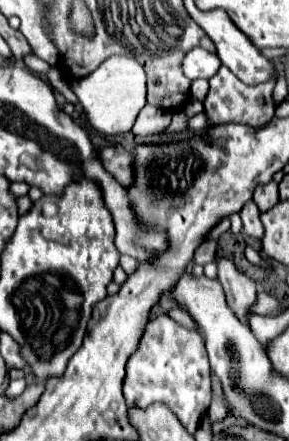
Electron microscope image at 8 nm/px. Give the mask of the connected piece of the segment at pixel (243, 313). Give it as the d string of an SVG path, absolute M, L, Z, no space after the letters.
M219 259L217 267L219 267L217 279L223 285L227 305L239 317L239 321L243 321L249 327L249 319L253 315L251 307L255 305L255 299L257 299L255 281L251 281L243 273L239 273L229 259Z

